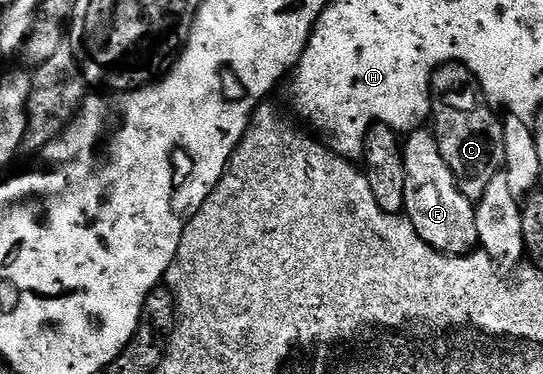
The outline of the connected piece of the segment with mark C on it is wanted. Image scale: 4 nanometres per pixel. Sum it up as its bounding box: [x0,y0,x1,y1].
[430,63,505,203]

